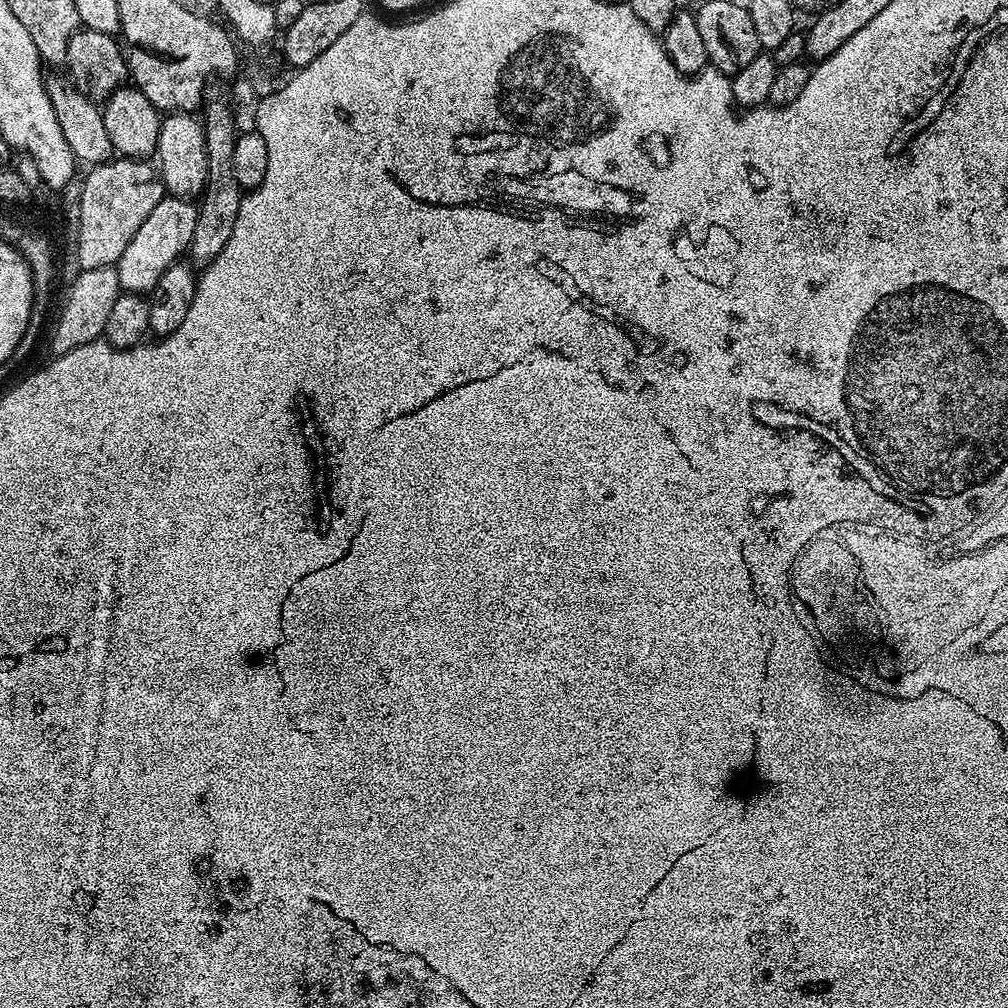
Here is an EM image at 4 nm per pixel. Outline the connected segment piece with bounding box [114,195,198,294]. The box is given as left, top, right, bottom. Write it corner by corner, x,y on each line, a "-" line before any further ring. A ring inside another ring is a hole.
165,195
154,210
150,210
150,218
138,226
138,234
130,238
130,246
122,250
122,258
114,267
118,274
121,289
128,294
148,294
156,287
162,274
181,259
180,256
189,251
194,234
197,205
191,199

